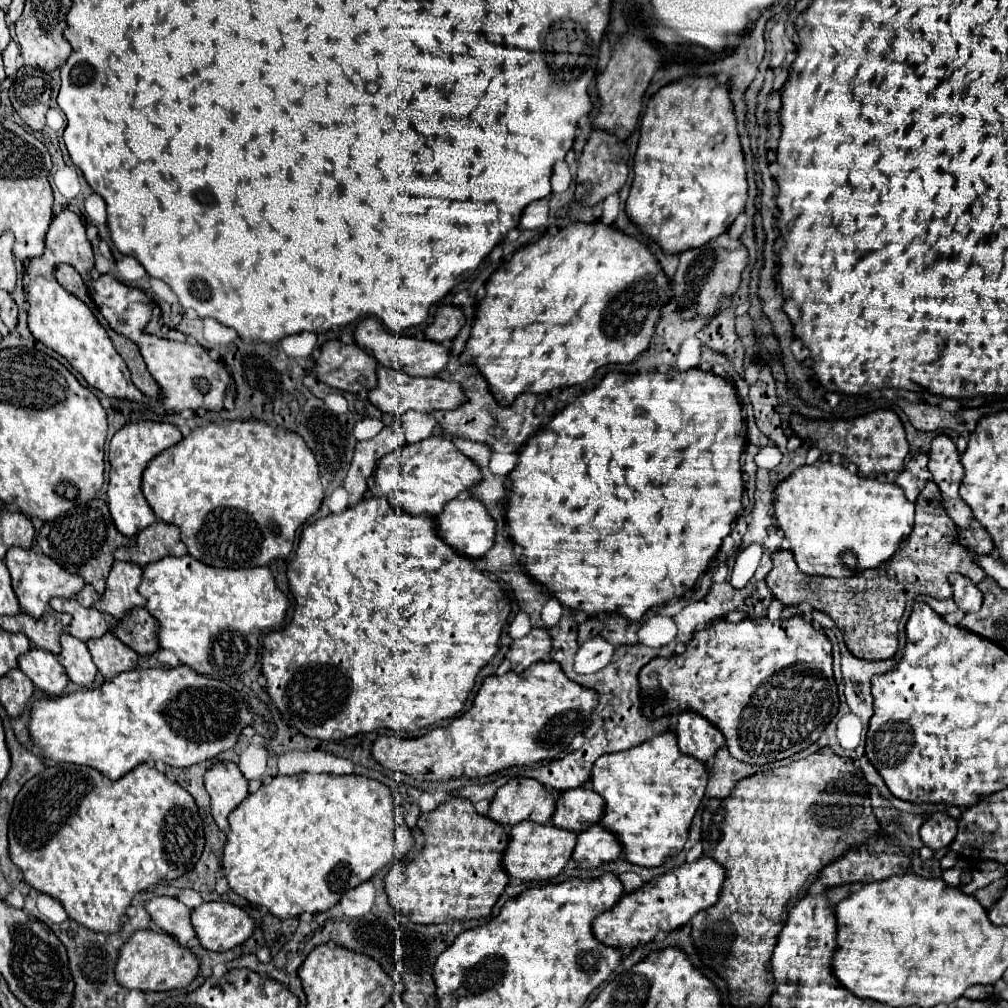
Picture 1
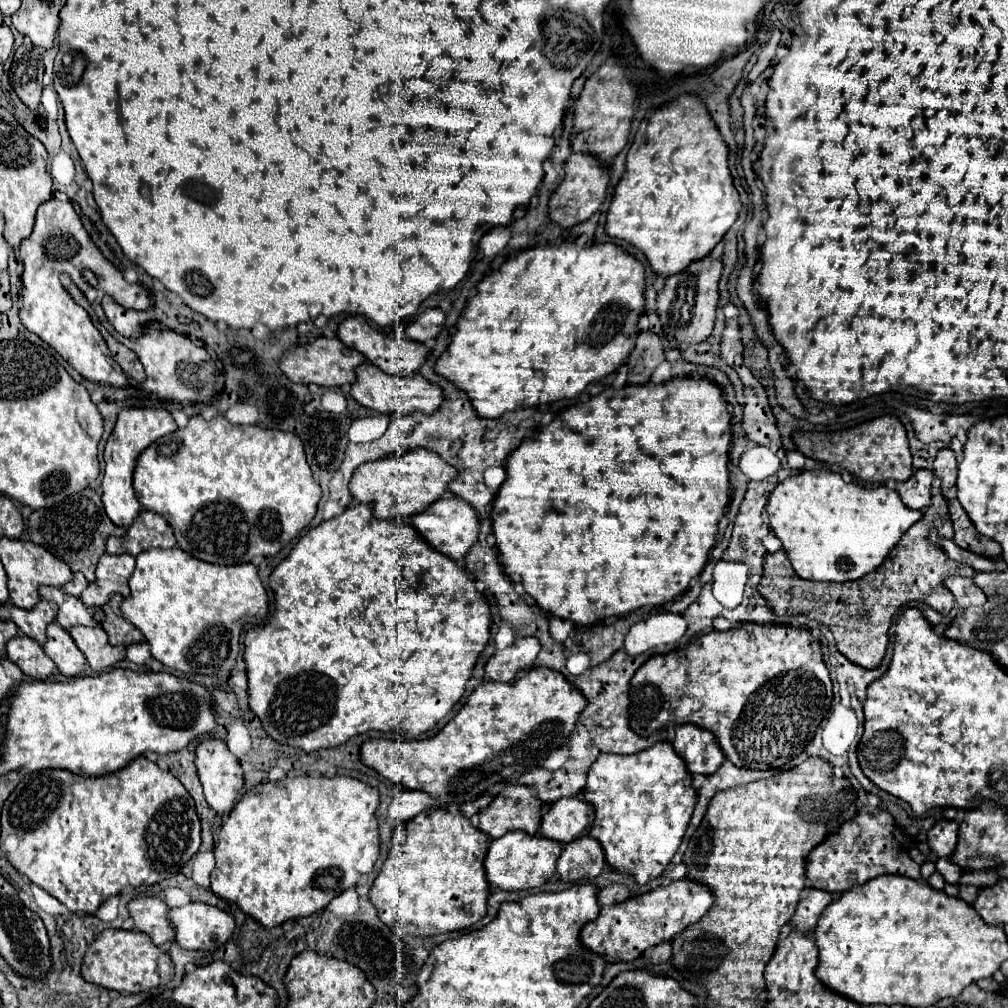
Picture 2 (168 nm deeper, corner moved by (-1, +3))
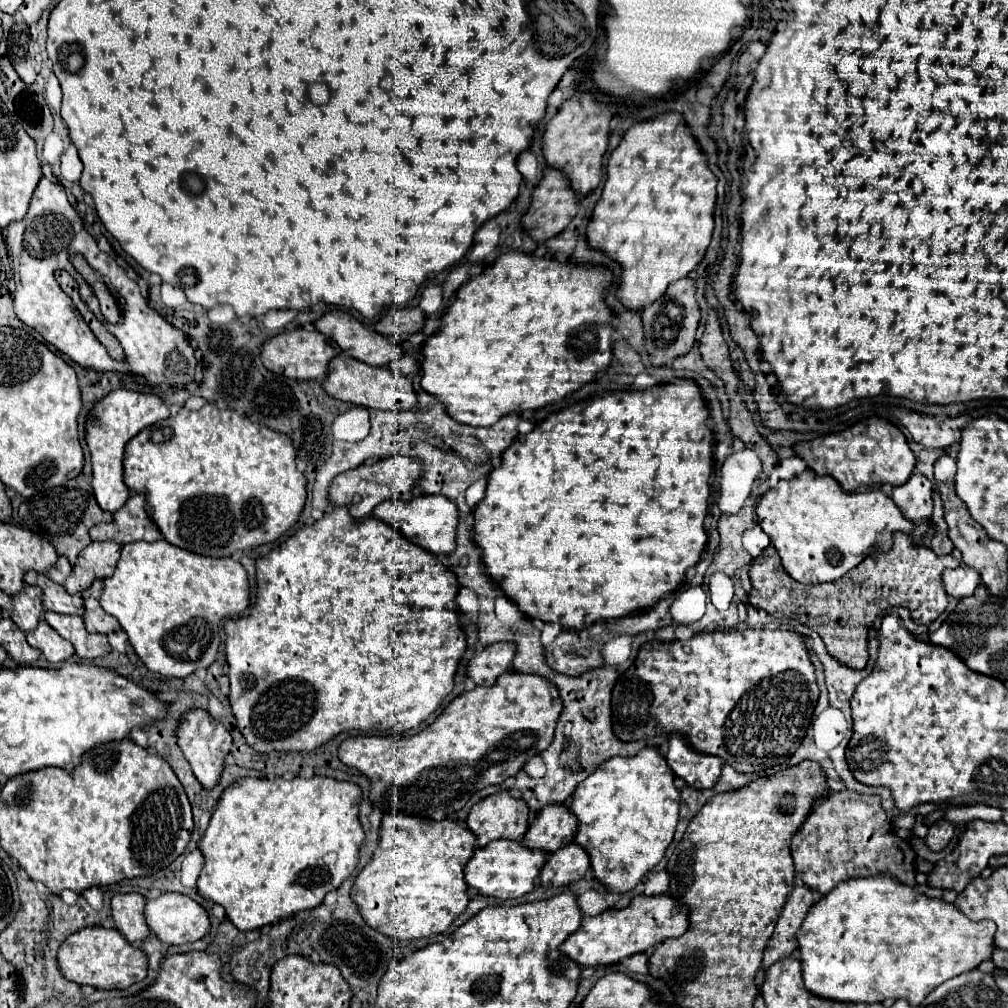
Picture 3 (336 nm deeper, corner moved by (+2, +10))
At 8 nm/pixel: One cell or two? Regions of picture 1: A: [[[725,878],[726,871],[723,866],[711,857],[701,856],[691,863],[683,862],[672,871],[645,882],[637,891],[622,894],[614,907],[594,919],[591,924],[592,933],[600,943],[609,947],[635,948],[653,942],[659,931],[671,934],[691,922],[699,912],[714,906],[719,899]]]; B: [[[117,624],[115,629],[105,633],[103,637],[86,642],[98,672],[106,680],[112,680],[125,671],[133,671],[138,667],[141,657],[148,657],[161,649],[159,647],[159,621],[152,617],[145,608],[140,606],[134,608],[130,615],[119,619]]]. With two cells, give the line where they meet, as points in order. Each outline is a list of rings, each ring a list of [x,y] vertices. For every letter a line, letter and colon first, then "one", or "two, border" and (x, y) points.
A: one
B: two, border (112, 631), (126, 644), (141, 656)

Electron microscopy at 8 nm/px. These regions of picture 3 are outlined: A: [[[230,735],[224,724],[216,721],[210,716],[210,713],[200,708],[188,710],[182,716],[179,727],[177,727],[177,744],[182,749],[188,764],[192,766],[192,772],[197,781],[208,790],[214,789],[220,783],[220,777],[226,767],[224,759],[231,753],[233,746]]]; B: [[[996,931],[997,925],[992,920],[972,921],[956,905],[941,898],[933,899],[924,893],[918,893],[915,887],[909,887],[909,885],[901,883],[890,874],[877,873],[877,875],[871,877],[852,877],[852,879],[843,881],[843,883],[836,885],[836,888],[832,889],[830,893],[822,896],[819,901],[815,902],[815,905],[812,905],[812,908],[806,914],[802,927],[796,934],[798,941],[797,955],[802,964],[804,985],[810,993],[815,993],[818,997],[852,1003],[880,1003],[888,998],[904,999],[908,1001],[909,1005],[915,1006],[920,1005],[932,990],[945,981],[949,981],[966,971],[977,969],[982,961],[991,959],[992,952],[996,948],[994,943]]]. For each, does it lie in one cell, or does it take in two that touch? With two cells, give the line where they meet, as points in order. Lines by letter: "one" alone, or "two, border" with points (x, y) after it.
A: one
B: one

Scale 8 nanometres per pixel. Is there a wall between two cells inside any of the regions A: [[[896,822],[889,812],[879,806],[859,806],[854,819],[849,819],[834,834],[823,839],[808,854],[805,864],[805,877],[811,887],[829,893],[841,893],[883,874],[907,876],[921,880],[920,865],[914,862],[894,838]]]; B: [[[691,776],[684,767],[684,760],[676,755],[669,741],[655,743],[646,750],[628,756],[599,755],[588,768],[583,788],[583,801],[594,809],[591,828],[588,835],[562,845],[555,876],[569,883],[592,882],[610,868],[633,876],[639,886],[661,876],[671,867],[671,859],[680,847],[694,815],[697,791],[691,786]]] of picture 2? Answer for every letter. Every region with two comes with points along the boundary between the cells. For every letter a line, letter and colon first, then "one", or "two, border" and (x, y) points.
A: one
B: two, border (587, 835), (590, 835), (600, 845), (604, 860), (609, 867)

